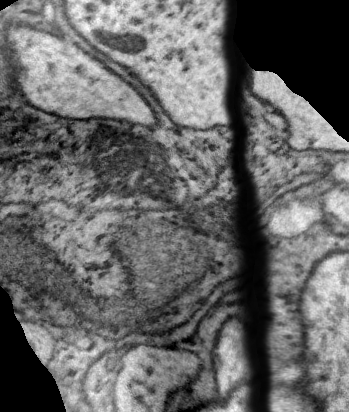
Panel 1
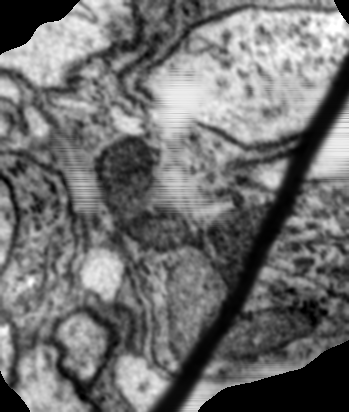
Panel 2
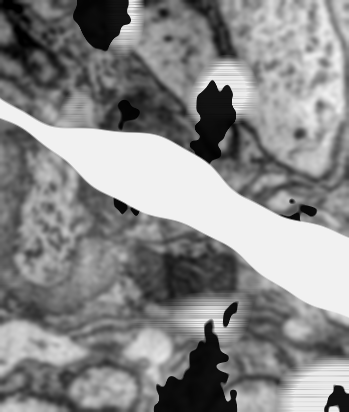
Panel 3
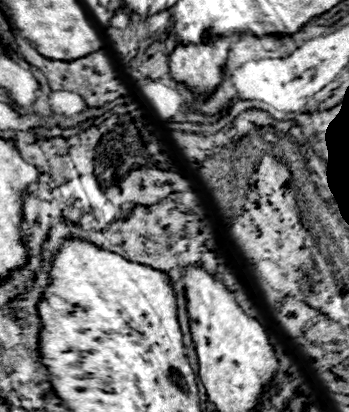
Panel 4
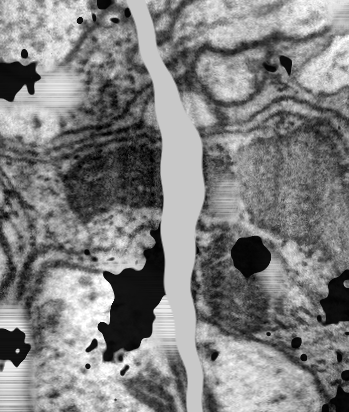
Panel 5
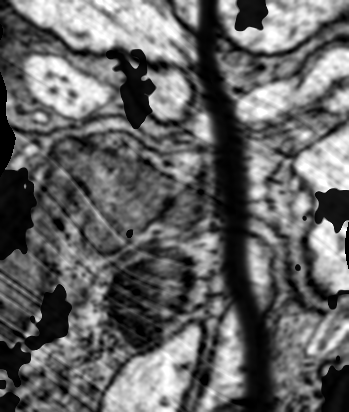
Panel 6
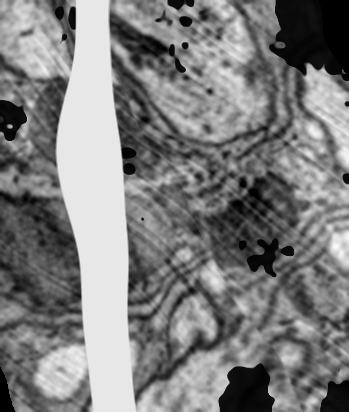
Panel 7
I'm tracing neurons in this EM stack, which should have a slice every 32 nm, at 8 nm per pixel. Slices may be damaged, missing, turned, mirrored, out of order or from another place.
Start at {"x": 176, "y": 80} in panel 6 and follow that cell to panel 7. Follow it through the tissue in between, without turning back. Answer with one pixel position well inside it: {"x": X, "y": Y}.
{"x": 192, "y": 315}

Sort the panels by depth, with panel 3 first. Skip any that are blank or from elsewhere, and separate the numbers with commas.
3, 2, 4, 1, 6, 5, 7

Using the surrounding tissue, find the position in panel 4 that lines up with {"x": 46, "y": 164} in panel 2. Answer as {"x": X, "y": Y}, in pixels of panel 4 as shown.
{"x": 75, "y": 101}

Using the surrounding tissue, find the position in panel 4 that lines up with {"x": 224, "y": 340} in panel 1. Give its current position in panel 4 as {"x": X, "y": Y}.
{"x": 210, "y": 92}

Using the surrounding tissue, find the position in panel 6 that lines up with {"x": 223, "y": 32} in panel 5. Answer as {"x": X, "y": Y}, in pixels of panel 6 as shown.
{"x": 157, "y": 53}

